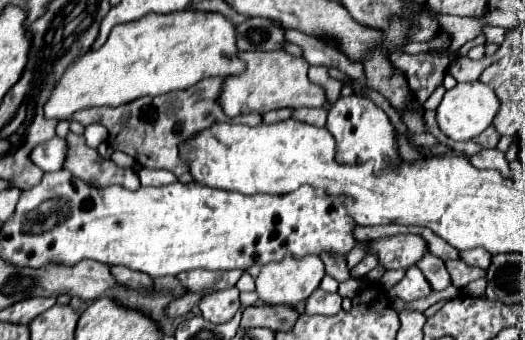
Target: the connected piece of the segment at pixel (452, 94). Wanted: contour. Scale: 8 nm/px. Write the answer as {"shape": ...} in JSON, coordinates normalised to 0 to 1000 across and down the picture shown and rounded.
{"shape":[[[890,238],[890,244],[870,244],[863,262],[855,262],[832,315],[832,356],[840,385],[859,403],[863,415],[893,415],[920,391],[943,350],[950,326],[950,285],[947,274],[928,250],[909,238]]]}

